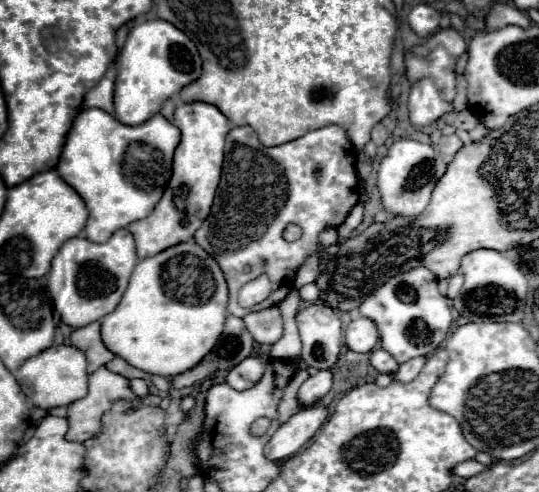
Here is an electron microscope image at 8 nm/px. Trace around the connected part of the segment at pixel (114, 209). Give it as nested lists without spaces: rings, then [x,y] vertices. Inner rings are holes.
[[[87,108],[77,114],[61,152],[57,172],[85,200],[89,210],[85,226],[87,240],[105,242],[115,230],[153,212],[169,182],[177,144],[179,128],[161,114],[155,114],[139,126],[125,126],[99,108]],[[145,164],[147,168],[143,168]]]

